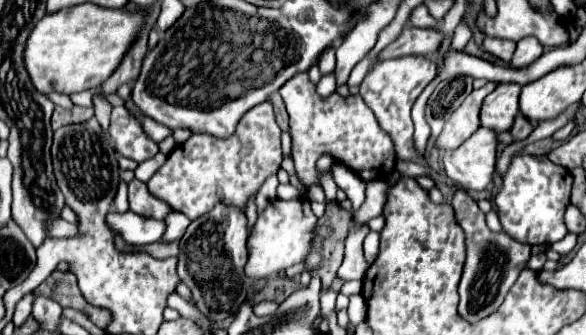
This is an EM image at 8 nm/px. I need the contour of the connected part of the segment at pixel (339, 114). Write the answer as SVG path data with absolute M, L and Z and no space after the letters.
M308 73L294 75L288 83L284 83L284 87L280 87L280 95L290 115L292 157L296 175L306 187L320 185L322 171L316 169L316 161L322 155L332 155L334 161L344 163L362 181L386 181L394 173L396 153L392 137L376 123L372 109L360 95L340 97L338 93L332 93L328 99L322 99L316 93L316 85L310 81Z

